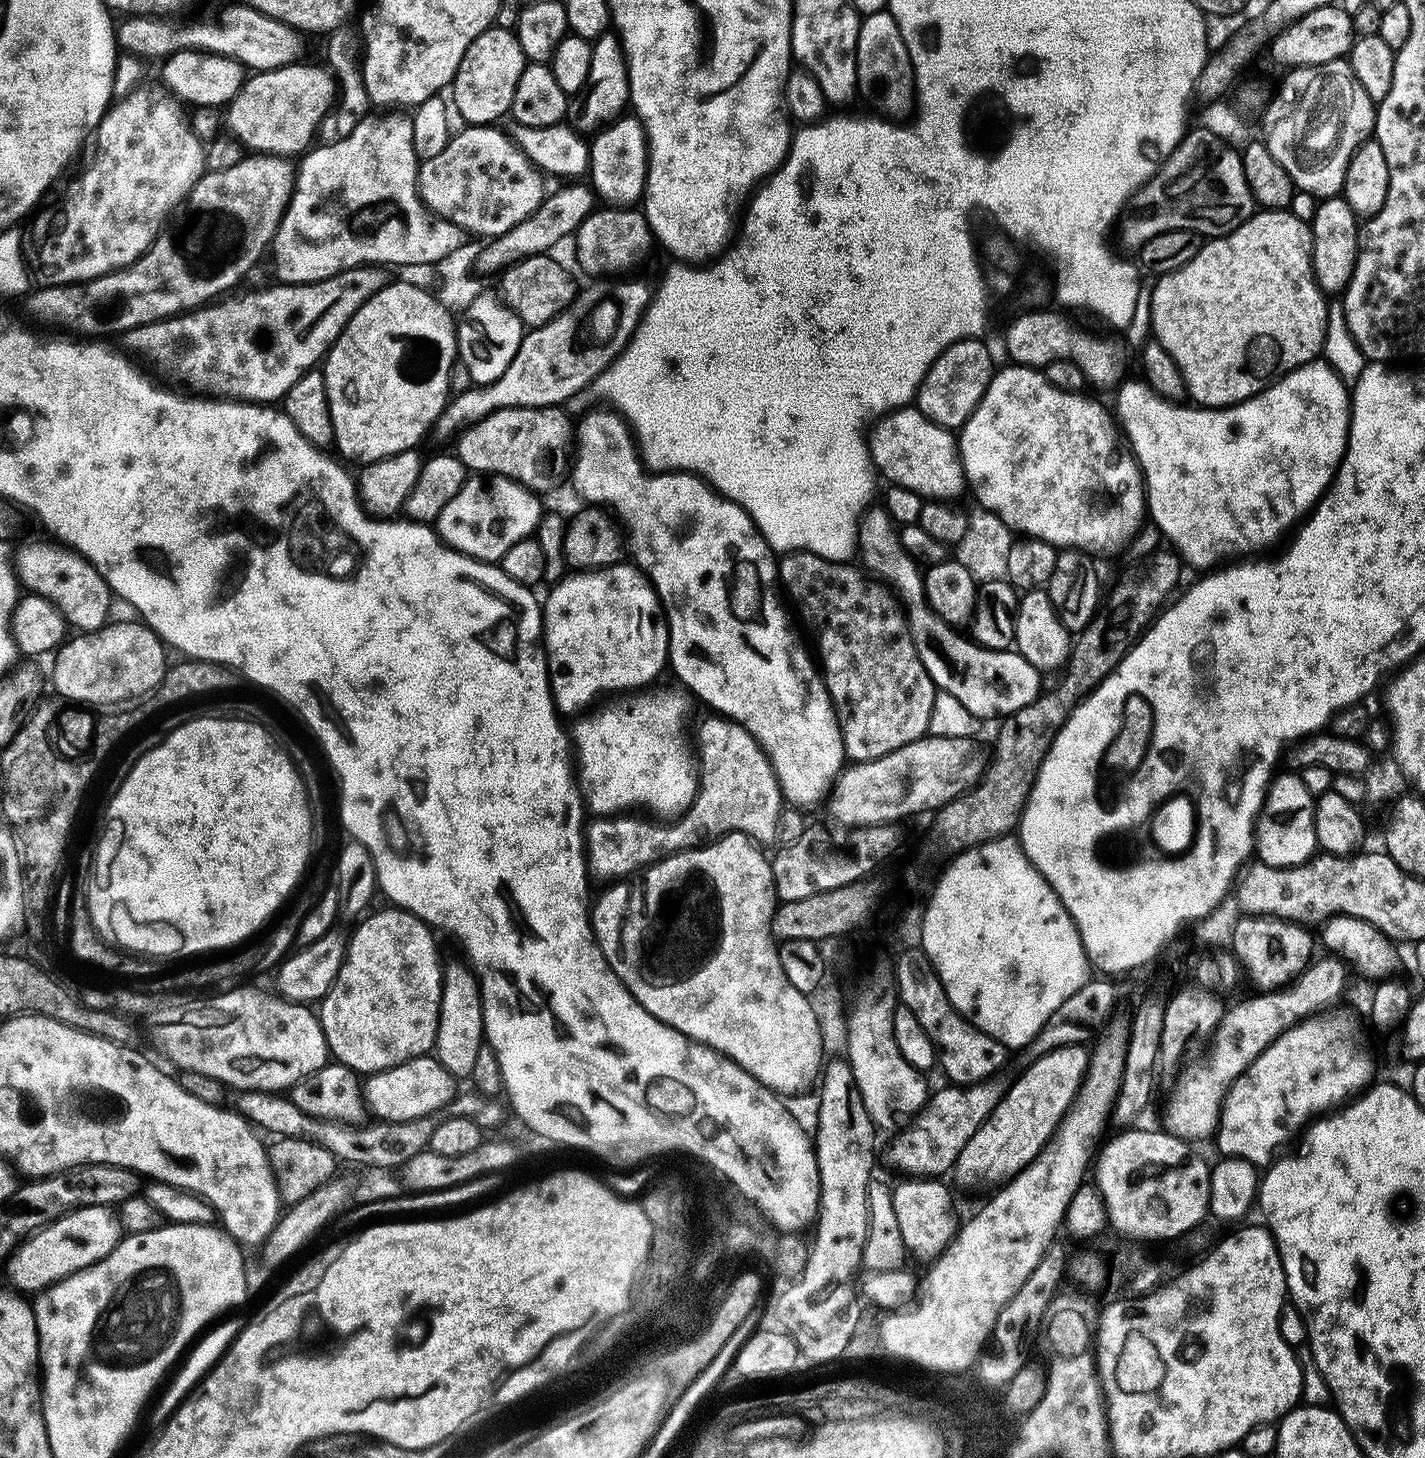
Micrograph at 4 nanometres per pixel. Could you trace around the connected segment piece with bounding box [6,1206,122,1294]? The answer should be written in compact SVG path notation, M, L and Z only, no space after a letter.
M111 1207L73 1208L65 1211L53 1224L47 1224L40 1231L32 1233L8 1257L6 1271L15 1289L24 1294L38 1294L63 1276L106 1258L106 1254L114 1250L121 1238L122 1221Z

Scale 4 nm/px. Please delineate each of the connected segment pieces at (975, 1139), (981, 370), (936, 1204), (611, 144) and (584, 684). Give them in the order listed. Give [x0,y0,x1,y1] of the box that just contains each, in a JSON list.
[[954,1046,1089,1184],[914,338,994,430],[891,1178,958,1262],[590,115,648,206],[542,562,669,713]]

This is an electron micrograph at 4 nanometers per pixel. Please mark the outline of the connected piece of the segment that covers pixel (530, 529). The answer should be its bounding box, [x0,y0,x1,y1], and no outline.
[434,474,542,562]

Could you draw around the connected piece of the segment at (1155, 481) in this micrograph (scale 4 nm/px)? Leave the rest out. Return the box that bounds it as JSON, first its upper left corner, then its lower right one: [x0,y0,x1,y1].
[1114,358,1349,570]

